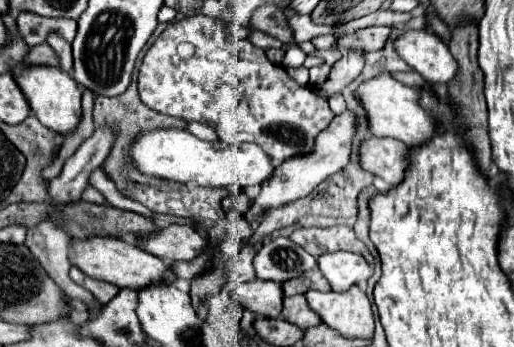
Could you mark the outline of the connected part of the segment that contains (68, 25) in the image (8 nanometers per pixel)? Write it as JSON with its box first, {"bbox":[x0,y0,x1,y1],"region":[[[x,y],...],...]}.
{"bbox":[41,16,77,40],"region":[[[41,16],[41,40],[45,40],[45,36],[55,30],[59,32],[65,40],[73,40],[77,34],[77,22],[71,18],[45,18]]]}

